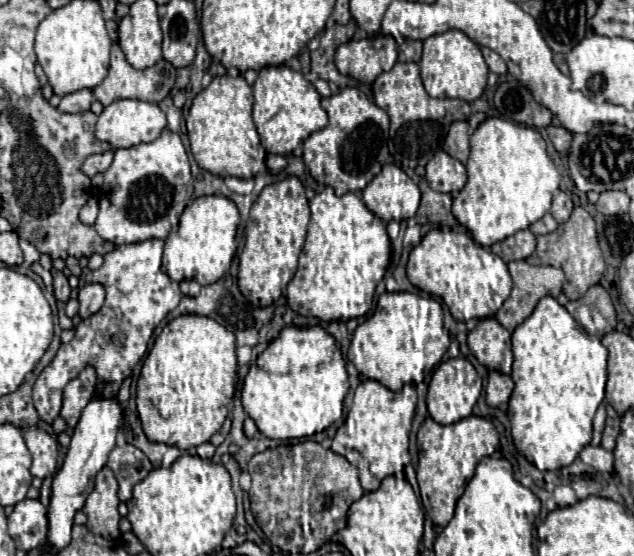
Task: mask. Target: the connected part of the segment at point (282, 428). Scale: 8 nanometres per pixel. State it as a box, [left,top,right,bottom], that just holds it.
[242,324,348,438]

